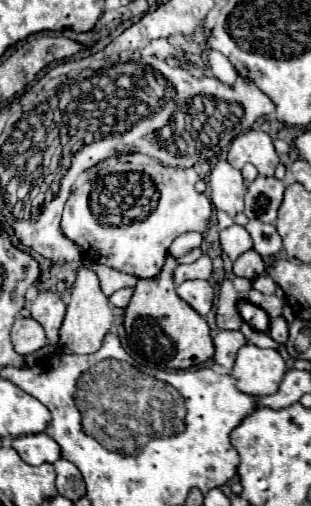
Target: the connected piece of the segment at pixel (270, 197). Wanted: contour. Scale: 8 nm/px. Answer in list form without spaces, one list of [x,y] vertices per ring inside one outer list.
[[[259,176],[249,184],[245,194],[245,216],[261,222],[275,222],[279,204],[283,200],[285,184],[277,178]]]

